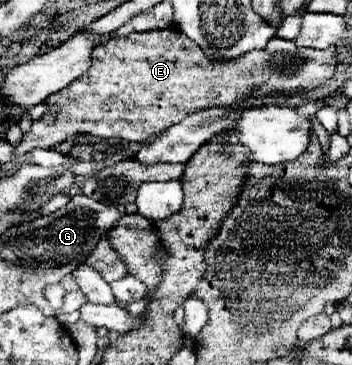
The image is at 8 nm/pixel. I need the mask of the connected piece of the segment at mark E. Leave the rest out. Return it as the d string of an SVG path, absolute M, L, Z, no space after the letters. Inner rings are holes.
M178 28L134 32L128 36L118 36L104 46L94 48L90 70L56 92L46 100L46 114L36 120L28 134L24 134L16 156L26 154L32 148L52 148L54 144L64 142L74 134L92 134L104 140L118 138L120 142L146 142L150 136L164 132L172 124L182 122L186 116L214 108L214 106L232 106L232 104L284 104L292 96L300 96L308 90L320 88L336 70L336 50L314 50L300 48L292 40L270 38L264 50L252 50L238 60L208 60L206 54L194 40L184 36Z

